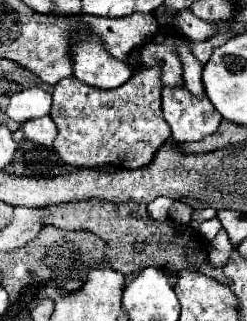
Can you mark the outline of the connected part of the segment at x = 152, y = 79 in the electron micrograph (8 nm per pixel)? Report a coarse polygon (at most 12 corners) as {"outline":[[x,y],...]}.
{"outline":[[158,67],[52,91],[54,151],[138,169],[170,139]]}

